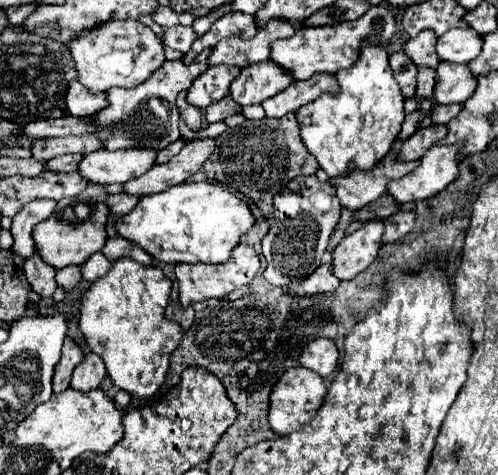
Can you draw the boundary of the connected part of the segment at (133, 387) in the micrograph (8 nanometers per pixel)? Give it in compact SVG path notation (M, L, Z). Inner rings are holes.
M124 256L82 298L80 330L84 340L104 360L112 384L130 396L152 398L162 388L172 352L184 338L184 328L166 318L170 288L172 282L158 266L142 266Z

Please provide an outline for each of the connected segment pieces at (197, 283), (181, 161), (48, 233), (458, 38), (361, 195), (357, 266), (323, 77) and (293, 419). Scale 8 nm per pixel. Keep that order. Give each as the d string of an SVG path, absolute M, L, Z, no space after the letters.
M242 240L238 244L238 248L232 252L232 260L228 260L224 264L178 264L176 280L180 284L180 304L186 308L194 302L204 302L208 298L226 296L232 290L236 290L244 284L250 284L252 278L258 274L258 268L260 268L260 258L246 240Z
M214 138L190 140L184 144L180 154L174 156L168 164L154 164L154 168L150 168L150 172L124 184L124 192L138 194L138 196L164 192L170 186L180 184L180 182L188 180L192 174L196 174L202 168L202 164L212 156L214 150L216 150Z
M56 214L34 228L34 242L42 260L52 264L56 270L60 270L70 264L84 264L94 252L102 250L106 242L106 224L96 224L94 220L64 222L62 216Z
M452 28L444 36L438 38L436 52L440 60L454 62L454 64L468 64L472 62L482 50L482 36L468 28Z
M392 152L380 164L376 164L372 172L352 172L352 176L344 176L344 180L330 180L330 184L334 184L336 196L344 208L360 210L386 194L392 180L400 180L402 176L410 174L418 164L420 160L404 162L396 152Z
M374 218L348 234L332 252L334 272L340 280L352 280L356 274L366 270L378 256L382 246L384 220Z
M316 74L308 80L292 82L280 94L264 100L262 108L266 110L268 118L282 118L288 112L298 112L298 108L306 106L308 102L316 100L322 94L336 94L340 92L338 80L334 74Z
M296 366L290 368L288 372L284 372L284 376L278 380L276 388L272 390L270 396L270 426L278 436L288 436L292 432L298 432L302 426L306 426L318 412L318 408L324 404L326 398L326 384L324 378L304 366Z

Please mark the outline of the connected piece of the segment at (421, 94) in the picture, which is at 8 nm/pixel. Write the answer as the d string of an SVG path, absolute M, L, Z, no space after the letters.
M418 68L416 96L418 98L432 98L434 84L436 84L436 70L432 70L432 68Z

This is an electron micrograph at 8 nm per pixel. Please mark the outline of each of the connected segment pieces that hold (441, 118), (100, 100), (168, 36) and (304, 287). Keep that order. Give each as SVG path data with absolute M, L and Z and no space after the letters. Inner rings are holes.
M438 104L436 108L432 108L430 116L436 124L448 124L460 110L462 110L462 104L448 104L448 106Z
M72 82L66 94L66 108L72 116L96 116L100 110L108 108L106 92L94 94L80 82Z
M178 24L178 26L170 26L170 28L164 26L162 30L164 30L164 34L162 34L164 46L174 48L174 50L180 50L182 54L186 54L186 52L190 50L192 42L198 38L198 34L194 32L192 26L182 26L182 24Z
M324 262L316 268L312 276L308 276L298 288L292 290L292 294L316 294L316 292L330 292L340 286L340 280L332 274L332 262Z

